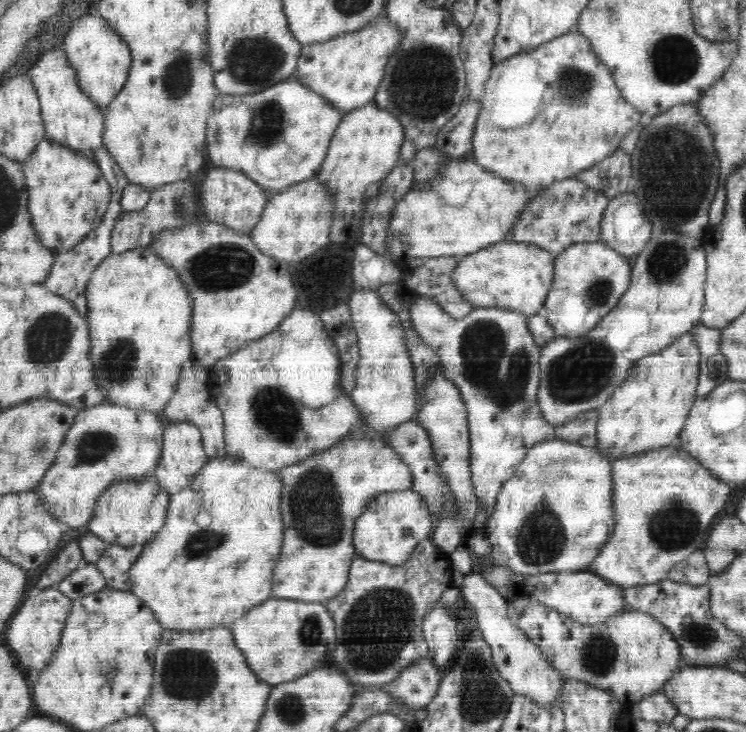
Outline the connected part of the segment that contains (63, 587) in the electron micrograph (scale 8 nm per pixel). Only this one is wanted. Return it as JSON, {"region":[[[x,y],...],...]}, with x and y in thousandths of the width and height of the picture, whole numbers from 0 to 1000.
{"region":[[[110,768],[102,779],[97,780],[74,802],[99,820],[137,806],[142,802],[142,791],[139,791],[139,786],[134,783],[127,769],[114,770]]]}

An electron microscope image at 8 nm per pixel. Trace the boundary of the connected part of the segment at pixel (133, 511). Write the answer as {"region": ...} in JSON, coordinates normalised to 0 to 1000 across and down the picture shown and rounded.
{"region":[[[206,650],[192,653],[188,657],[155,656],[131,679],[126,702],[115,716],[119,728],[126,728],[131,735],[157,745],[174,746],[178,743],[193,745],[197,738],[206,735],[212,724],[223,713],[228,673],[217,667]]]}

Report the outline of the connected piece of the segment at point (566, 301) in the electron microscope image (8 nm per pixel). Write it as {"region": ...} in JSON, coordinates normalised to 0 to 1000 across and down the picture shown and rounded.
{"region":[[[788,329],[767,333],[753,342],[743,355],[743,383],[737,400],[729,410],[725,428],[743,449],[745,460],[775,462],[786,458],[798,448],[799,443],[826,421],[830,410],[846,391],[847,361],[846,354],[828,347],[820,337],[807,329]]]}

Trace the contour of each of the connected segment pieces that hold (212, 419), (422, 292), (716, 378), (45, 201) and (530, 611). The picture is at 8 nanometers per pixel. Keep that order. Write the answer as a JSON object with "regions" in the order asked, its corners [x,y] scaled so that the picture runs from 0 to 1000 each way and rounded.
{"regions":[[[[252,490],[244,499],[235,537],[218,557],[220,577],[252,577],[265,581],[269,589],[271,607],[279,626],[303,624],[300,598],[299,563],[295,556],[282,544],[279,536],[279,508],[282,503],[265,499],[257,490]]],[[[621,348],[591,350],[580,354],[544,354],[547,358],[544,384],[559,404],[571,404],[586,413],[606,434],[627,432],[637,418],[622,408],[603,383],[603,372]]],[[[938,440],[925,451],[925,455],[933,460],[933,470],[938,477],[934,541],[941,544],[972,519],[976,507],[973,488],[965,480],[965,449],[949,448]]],[[[56,190],[31,224],[38,270],[38,287],[51,329],[59,337],[83,347],[97,342],[125,316],[145,288],[147,251],[125,219],[99,208],[83,195]]],[[[697,814],[680,827],[684,850],[706,866],[756,926],[783,930],[822,948],[831,962],[851,960],[879,945],[913,913],[913,883],[899,862],[863,835],[828,836],[812,852],[775,852],[725,822]]]]}

